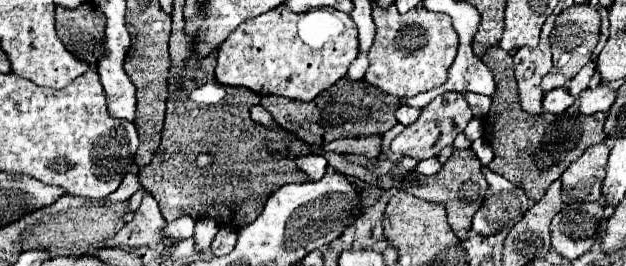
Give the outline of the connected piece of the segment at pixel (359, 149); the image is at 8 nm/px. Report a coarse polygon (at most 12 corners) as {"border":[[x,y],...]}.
{"border":[[380,136],[340,138],[326,146],[326,152],[380,154]]}

